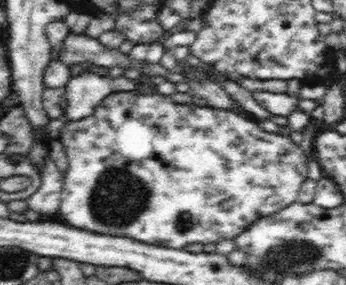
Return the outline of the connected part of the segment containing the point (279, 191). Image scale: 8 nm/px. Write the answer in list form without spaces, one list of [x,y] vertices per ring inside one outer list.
[[[111,92],[92,116],[75,121],[66,121],[59,132],[68,159],[68,168],[63,174],[63,189],[61,192],[58,216],[60,220],[84,230],[99,231],[100,234],[128,235],[130,238],[140,238],[142,242],[155,243],[156,246],[182,249],[188,244],[216,244],[222,239],[234,239],[242,234],[254,221],[270,216],[297,200],[302,183],[308,179],[307,155],[302,147],[294,143],[289,136],[264,131],[256,120],[236,114],[228,110],[202,108],[176,104],[170,96],[160,92],[156,94],[136,94],[136,92]]]

